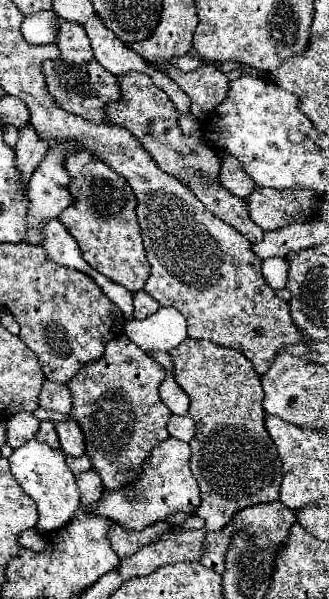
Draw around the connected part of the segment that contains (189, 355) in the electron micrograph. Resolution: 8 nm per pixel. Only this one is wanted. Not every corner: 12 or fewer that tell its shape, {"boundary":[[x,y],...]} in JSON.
{"boundary":[[210,340],[170,350],[196,434],[196,514],[220,530],[280,496],[252,362]]}

